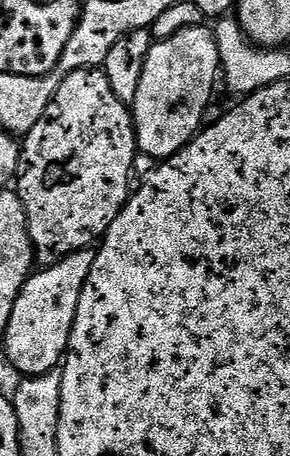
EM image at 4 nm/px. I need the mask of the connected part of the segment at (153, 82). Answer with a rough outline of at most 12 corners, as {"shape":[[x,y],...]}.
{"shape":[[211,27],[146,54],[137,149],[169,160],[201,131],[220,75]]}

